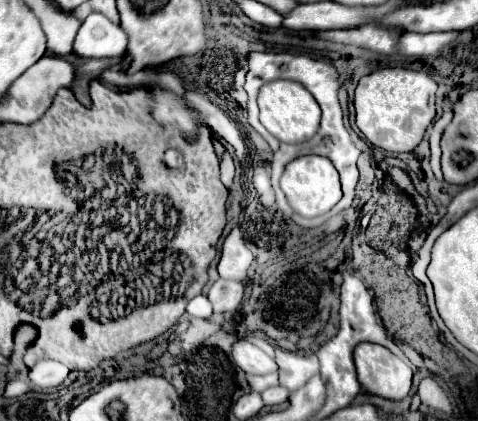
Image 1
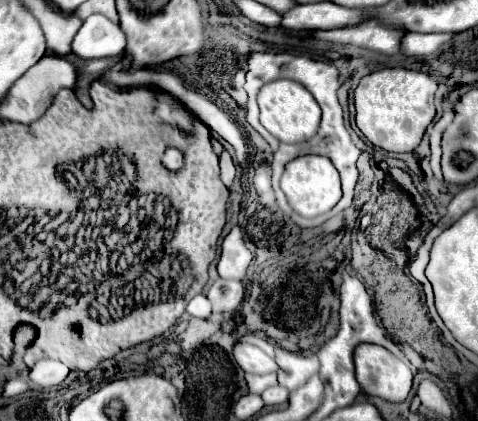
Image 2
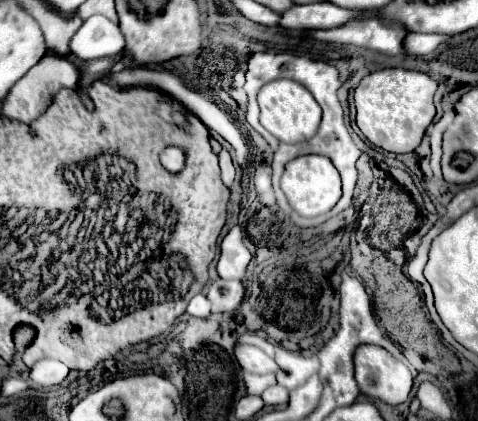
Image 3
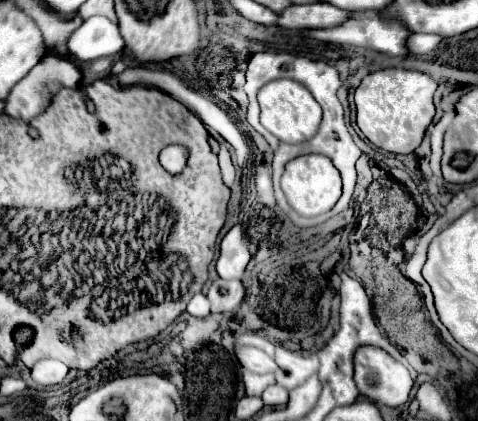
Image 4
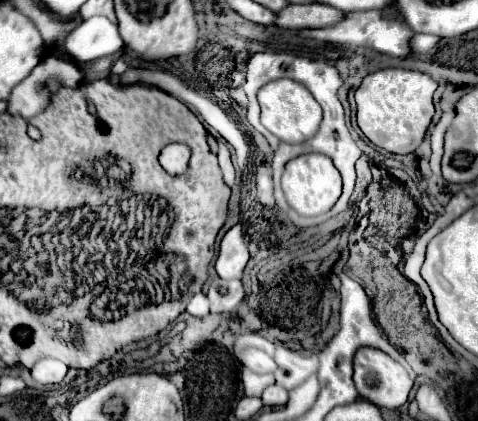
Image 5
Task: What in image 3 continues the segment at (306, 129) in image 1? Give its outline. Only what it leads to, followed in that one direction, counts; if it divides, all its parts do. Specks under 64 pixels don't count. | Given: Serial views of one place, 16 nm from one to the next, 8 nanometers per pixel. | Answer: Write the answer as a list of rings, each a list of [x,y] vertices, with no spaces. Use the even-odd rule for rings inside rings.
[[[286,78],[276,80],[276,82],[268,82],[266,86],[262,86],[258,92],[258,104],[260,104],[262,126],[270,134],[274,134],[280,142],[298,144],[298,142],[312,138],[320,126],[320,120],[322,120],[322,108],[314,100],[314,96],[302,84],[286,80]]]

